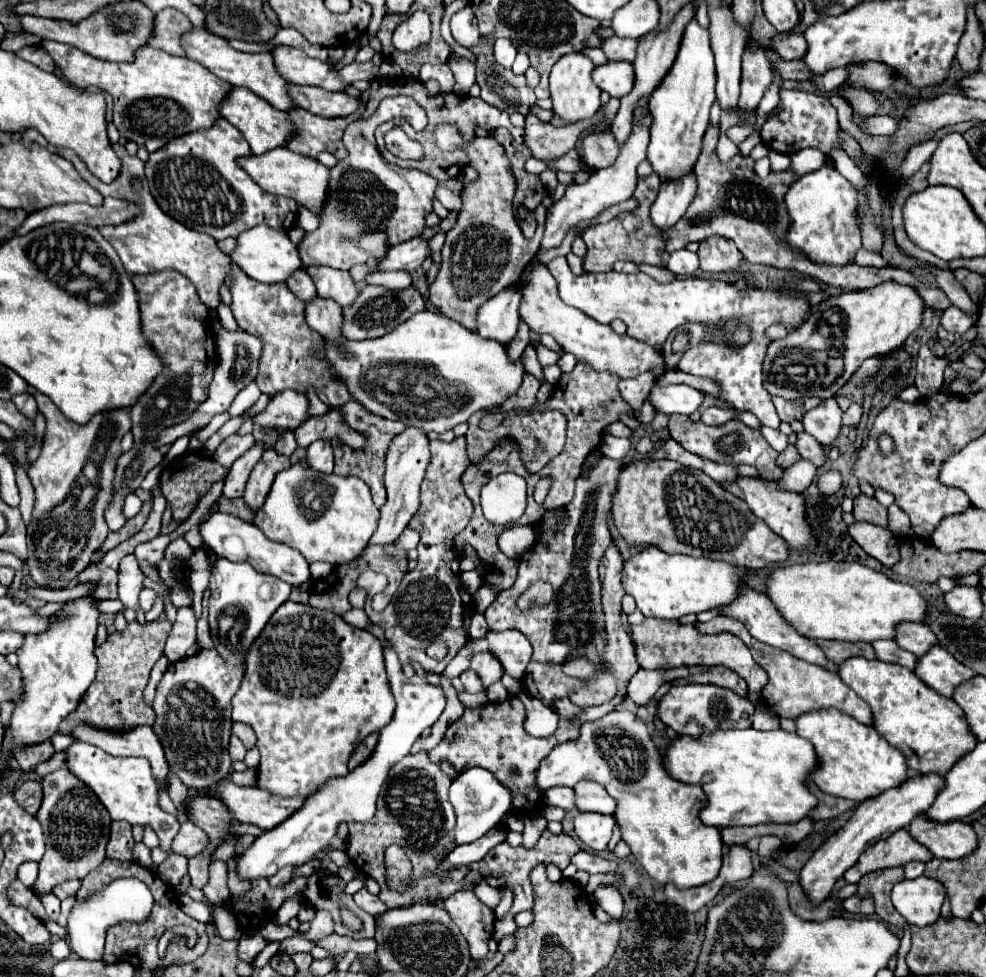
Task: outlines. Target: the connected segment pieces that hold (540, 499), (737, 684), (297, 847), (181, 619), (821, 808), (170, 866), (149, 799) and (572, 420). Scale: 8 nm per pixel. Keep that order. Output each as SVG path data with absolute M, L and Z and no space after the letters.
M546 477L536 483L536 489L534 489L534 501L536 501L536 503L544 503L544 499L546 499L551 484L552 480Z
M722 665L710 667L708 671L698 673L698 675L690 675L690 677L686 677L686 679L676 679L674 685L678 685L678 683L716 683L716 685L720 685L720 687L732 689L732 691L738 693L740 697L746 697L746 695L748 695L748 685L746 685L746 681L744 681L738 673L734 673L734 671L730 671L728 667L722 667Z
M384 639L384 665L386 665L388 681L392 687L392 695L396 699L396 711L394 711L392 721L380 731L376 751L366 763L356 767L346 777L330 779L320 791L316 791L314 795L306 799L300 811L296 811L284 823L256 837L252 847L238 859L238 873L242 879L250 881L258 877L272 877L278 869L286 865L302 865L304 861L310 861L316 853L320 853L324 847L328 847L340 823L370 821L376 813L376 797L378 797L382 783L386 781L388 769L400 759L404 759L410 753L414 741L422 735L422 731L432 727L442 715L446 707L446 697L444 697L442 687L432 685L430 681L418 675L404 677L402 663L398 661L394 647L386 639Z
M182 607L178 609L178 617L166 641L164 653L170 661L182 661L186 657L188 647L192 647L194 643L196 643L196 617L192 607Z
M808 783L808 789L810 789L810 791L818 797L818 801L820 801L820 805L810 811L810 817L812 817L812 819L836 819L836 817L840 817L842 813L852 811L852 809L856 807L854 801L846 801L846 799L840 799L840 797L832 797L832 795L822 793L814 783Z
M170 853L168 859L158 867L158 877L162 877L162 881L166 881L170 887L178 887L182 877L188 873L186 865L188 865L186 857L178 853Z
M74 741L74 745L68 747L66 767L98 795L98 799L104 803L104 807L108 809L108 813L112 815L114 821L124 819L130 825L152 827L156 831L156 835L160 837L160 847L164 851L170 851L170 843L180 829L180 821L178 821L178 817L160 809L160 803L158 803L160 785L168 787L168 783L166 783L166 779L160 781L152 775L150 763L146 759L142 759L142 757L110 757L108 753L104 753L102 749L98 749L94 745Z
M582 361L576 363L574 371L562 373L560 381L554 387L554 395L544 403L546 409L558 409L566 413L568 417L568 437L562 453L556 457L556 469L558 469L558 485L552 487L554 497L558 497L558 507L564 507L574 497L574 481L582 473L582 465L586 457L598 449L602 443L604 427L608 423L618 421L618 415L622 411L628 411L628 405L620 397L618 391L620 377L614 377L614 373L602 373L596 369L590 369L590 365L582 365Z

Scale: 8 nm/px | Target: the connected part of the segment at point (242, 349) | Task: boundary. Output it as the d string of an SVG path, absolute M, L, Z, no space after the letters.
M216 319L214 321L214 339L216 339L216 351L218 351L218 365L216 365L216 371L214 371L214 379L210 383L210 393L208 393L208 399L188 417L188 421L180 423L180 425L172 425L172 427L166 427L160 435L158 435L158 441L156 441L156 447L162 447L162 445L170 445L174 443L178 437L198 429L198 427L204 427L210 423L210 419L218 413L224 413L230 403L234 401L234 397L248 385L256 379L256 371L258 371L258 359L260 359L260 353L262 353L262 341L246 331L226 331L222 327L222 323Z

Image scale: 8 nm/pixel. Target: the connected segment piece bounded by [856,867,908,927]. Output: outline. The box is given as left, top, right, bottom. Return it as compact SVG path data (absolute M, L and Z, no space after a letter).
M902 867L880 869L880 871L874 871L874 873L868 873L866 877L862 877L862 881L858 881L856 895L860 899L872 895L876 915L886 923L892 923L896 927L904 927L904 925L908 925L906 919L892 907L892 901L890 901L892 887L902 879L904 879L904 869Z

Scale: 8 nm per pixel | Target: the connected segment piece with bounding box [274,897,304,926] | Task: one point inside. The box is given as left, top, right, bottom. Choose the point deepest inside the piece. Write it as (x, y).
(290, 908)

